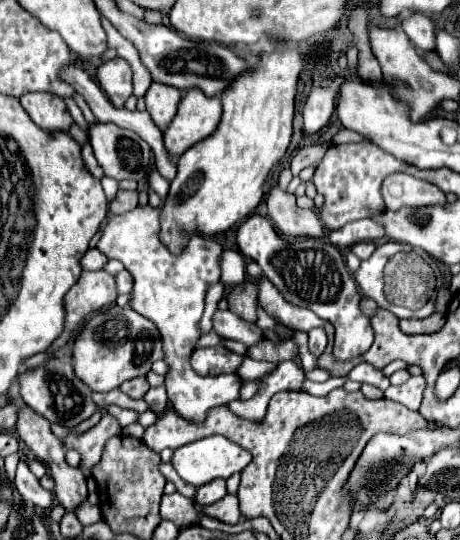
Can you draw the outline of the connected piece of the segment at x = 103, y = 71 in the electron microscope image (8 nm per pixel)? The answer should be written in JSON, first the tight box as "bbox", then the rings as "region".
{"bbox":[97,57,133,107],"region":[[[119,57],[105,62],[97,69],[97,81],[115,107],[123,107],[133,91],[131,67]]]}

